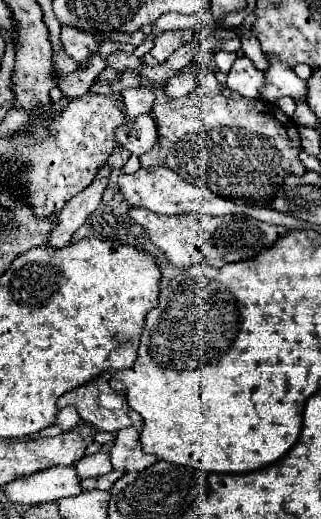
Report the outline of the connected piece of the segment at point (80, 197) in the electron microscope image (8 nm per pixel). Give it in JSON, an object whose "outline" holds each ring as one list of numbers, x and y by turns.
{"outline":[[103,162,101,168,97,170,97,176,95,176,93,184,89,188,85,188,83,192,79,192,73,200,69,200,69,204,65,204,65,208,57,216,59,222,51,232,49,246,63,248,71,242,71,236,85,224,87,216,93,214,95,208,101,204,101,196,107,188,111,170,113,168,107,162]]}

